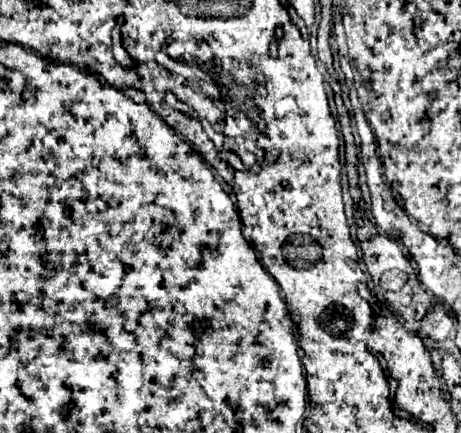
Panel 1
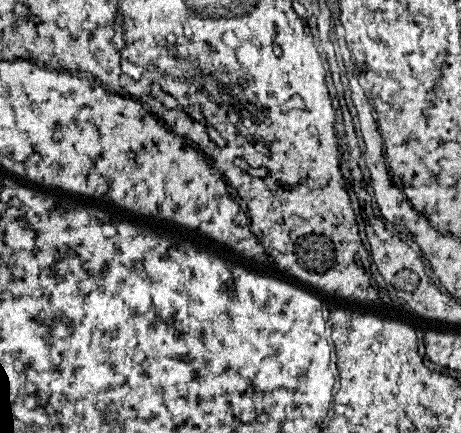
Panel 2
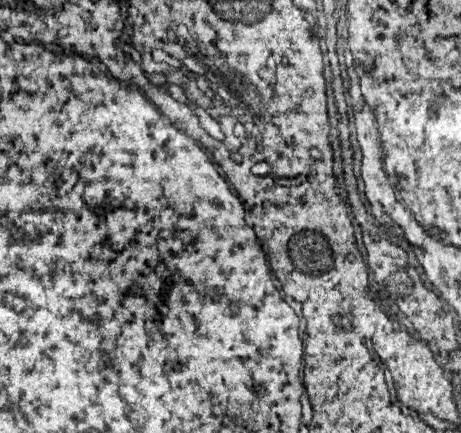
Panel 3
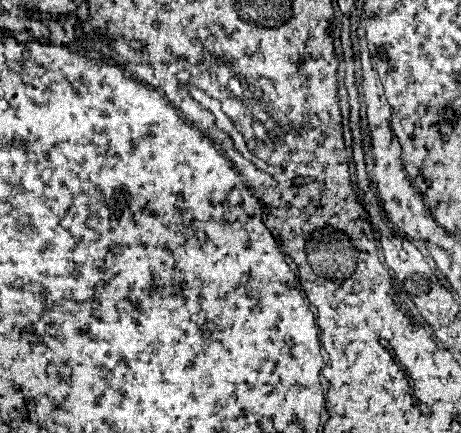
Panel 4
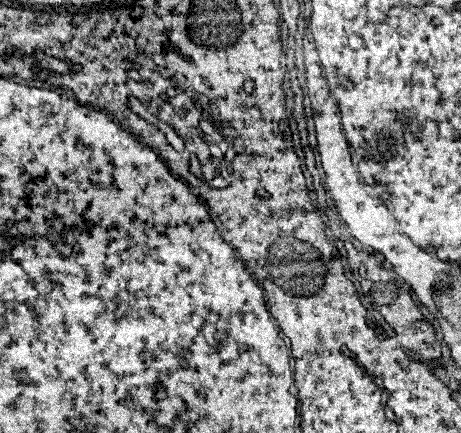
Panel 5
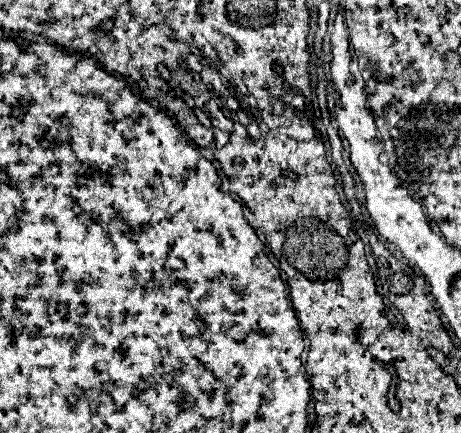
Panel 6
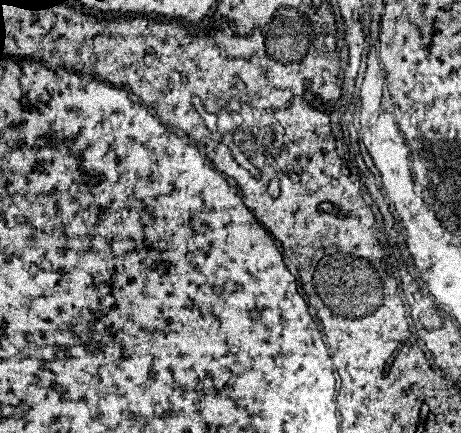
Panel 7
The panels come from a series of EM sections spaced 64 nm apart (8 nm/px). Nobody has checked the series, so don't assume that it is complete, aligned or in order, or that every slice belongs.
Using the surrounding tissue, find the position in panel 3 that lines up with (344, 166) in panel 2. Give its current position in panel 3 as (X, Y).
(344, 170)

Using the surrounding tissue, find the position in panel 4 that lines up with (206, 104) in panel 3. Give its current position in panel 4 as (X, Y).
(225, 106)

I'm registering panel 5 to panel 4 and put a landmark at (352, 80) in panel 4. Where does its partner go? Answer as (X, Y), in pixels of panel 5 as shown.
(303, 94)

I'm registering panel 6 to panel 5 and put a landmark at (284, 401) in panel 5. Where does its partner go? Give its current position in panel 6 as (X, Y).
(292, 384)

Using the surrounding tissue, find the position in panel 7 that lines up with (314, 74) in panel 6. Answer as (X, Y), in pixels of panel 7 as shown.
(348, 110)

